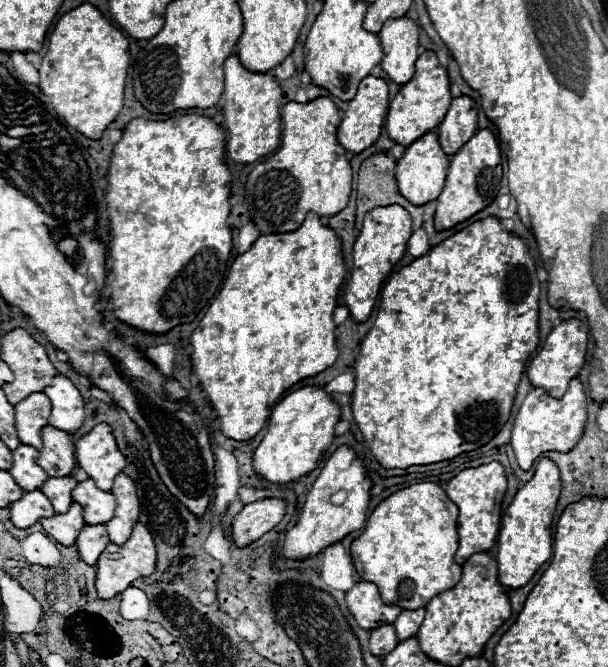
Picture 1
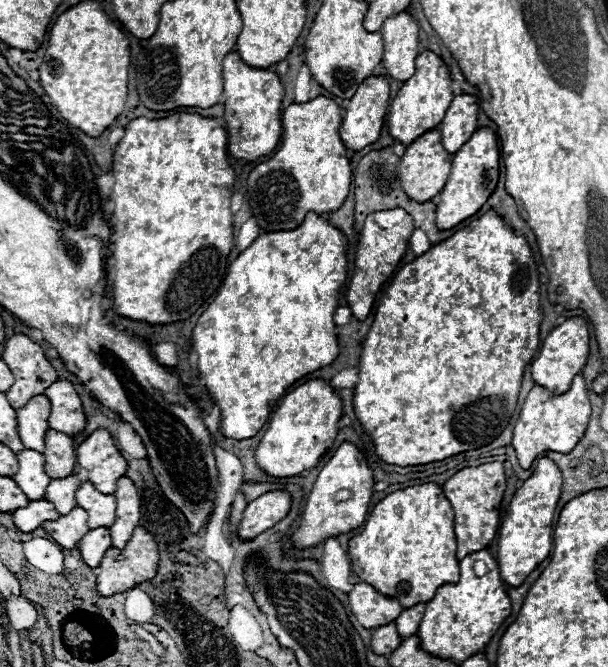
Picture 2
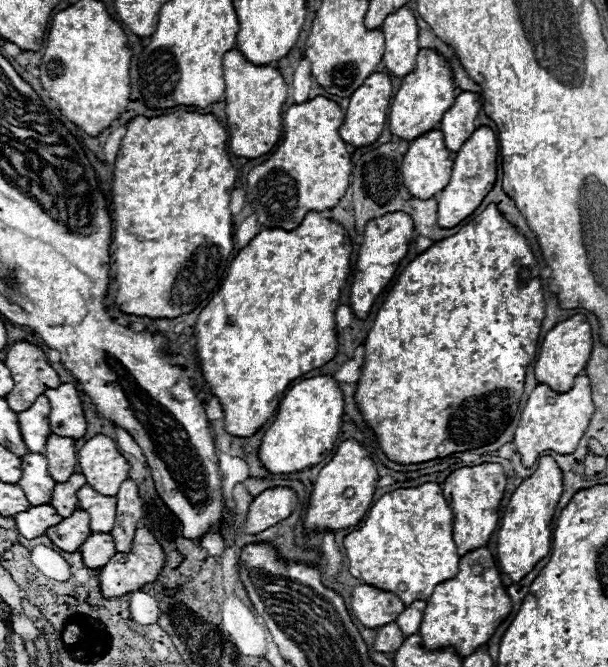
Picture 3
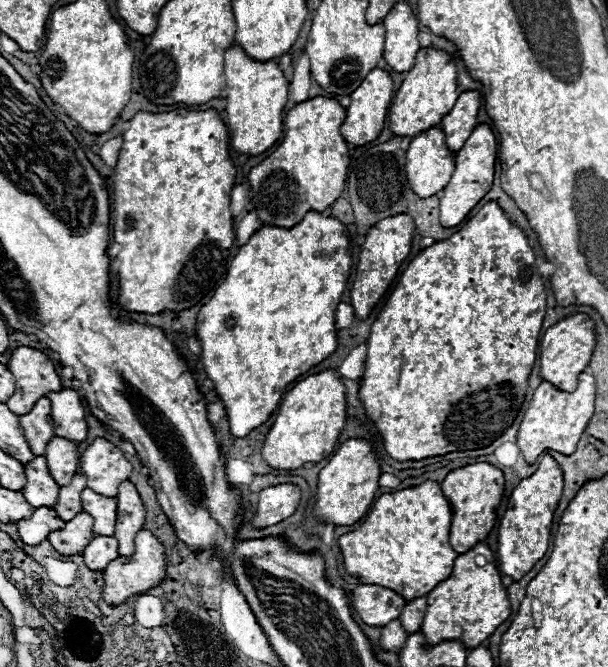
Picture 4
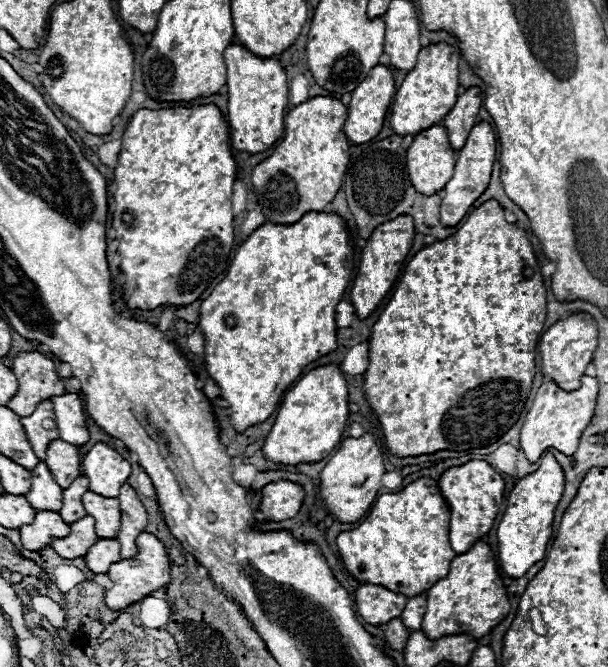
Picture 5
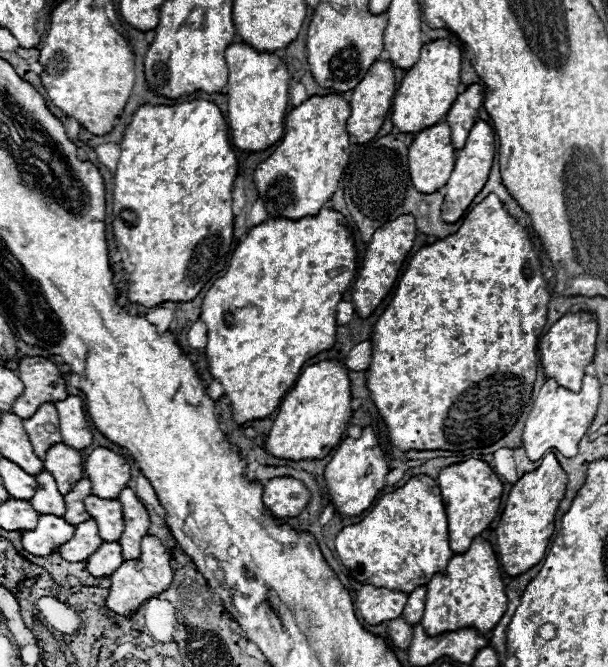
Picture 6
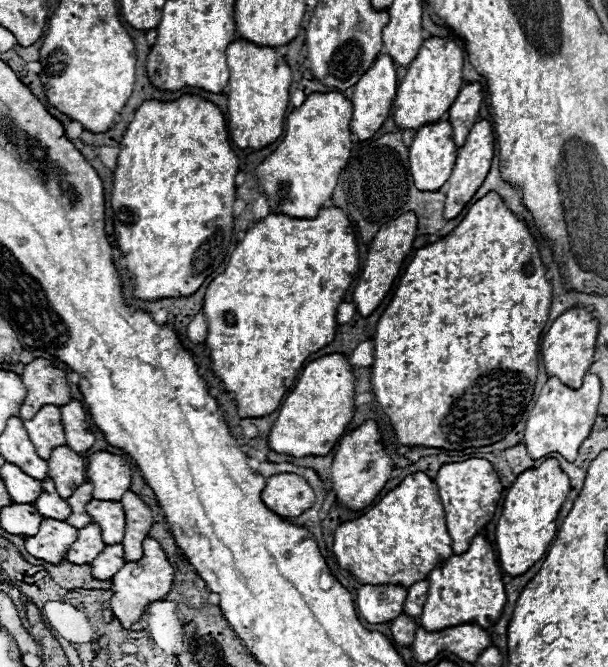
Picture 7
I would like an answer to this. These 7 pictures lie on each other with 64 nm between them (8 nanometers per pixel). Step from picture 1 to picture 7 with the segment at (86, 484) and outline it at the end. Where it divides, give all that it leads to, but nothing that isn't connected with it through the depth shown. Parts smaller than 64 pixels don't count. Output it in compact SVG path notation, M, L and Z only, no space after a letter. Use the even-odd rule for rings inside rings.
M92 498L86 504L86 512L102 530L102 540L106 544L120 544L124 538L126 516L120 502L114 500L96 500Z

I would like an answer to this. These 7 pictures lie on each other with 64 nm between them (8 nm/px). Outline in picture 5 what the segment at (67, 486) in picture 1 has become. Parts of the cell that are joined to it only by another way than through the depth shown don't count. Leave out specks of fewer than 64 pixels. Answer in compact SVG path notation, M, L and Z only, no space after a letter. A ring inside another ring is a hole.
M78 476L68 488L62 490L62 508L60 516L64 522L72 524L72 520L80 520L80 516L86 516L86 510L82 506L82 494L88 490L88 478Z

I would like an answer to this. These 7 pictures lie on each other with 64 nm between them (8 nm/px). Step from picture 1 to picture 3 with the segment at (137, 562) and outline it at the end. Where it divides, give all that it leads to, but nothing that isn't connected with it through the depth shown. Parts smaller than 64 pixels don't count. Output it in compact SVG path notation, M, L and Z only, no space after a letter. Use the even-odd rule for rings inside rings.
M138 528L132 540L130 552L116 552L102 568L100 568L100 592L104 598L124 596L128 592L140 590L144 584L154 582L164 566L164 552L162 546L156 542L156 538L146 530Z

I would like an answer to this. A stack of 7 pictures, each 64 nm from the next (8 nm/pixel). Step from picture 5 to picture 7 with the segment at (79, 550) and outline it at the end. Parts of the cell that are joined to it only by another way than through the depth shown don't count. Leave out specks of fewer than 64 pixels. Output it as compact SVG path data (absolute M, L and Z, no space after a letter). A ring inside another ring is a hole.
M90 522L88 526L78 530L78 538L68 548L64 558L72 564L90 564L102 550L104 550L102 530L96 522Z

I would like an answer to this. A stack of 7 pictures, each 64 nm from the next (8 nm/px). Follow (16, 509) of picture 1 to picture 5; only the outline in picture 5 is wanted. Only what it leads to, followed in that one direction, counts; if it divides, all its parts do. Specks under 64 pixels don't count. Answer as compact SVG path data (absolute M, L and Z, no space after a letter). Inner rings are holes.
M38 510L32 524L20 526L22 546L34 552L48 546L52 536L68 536L68 524L60 518L58 512Z

